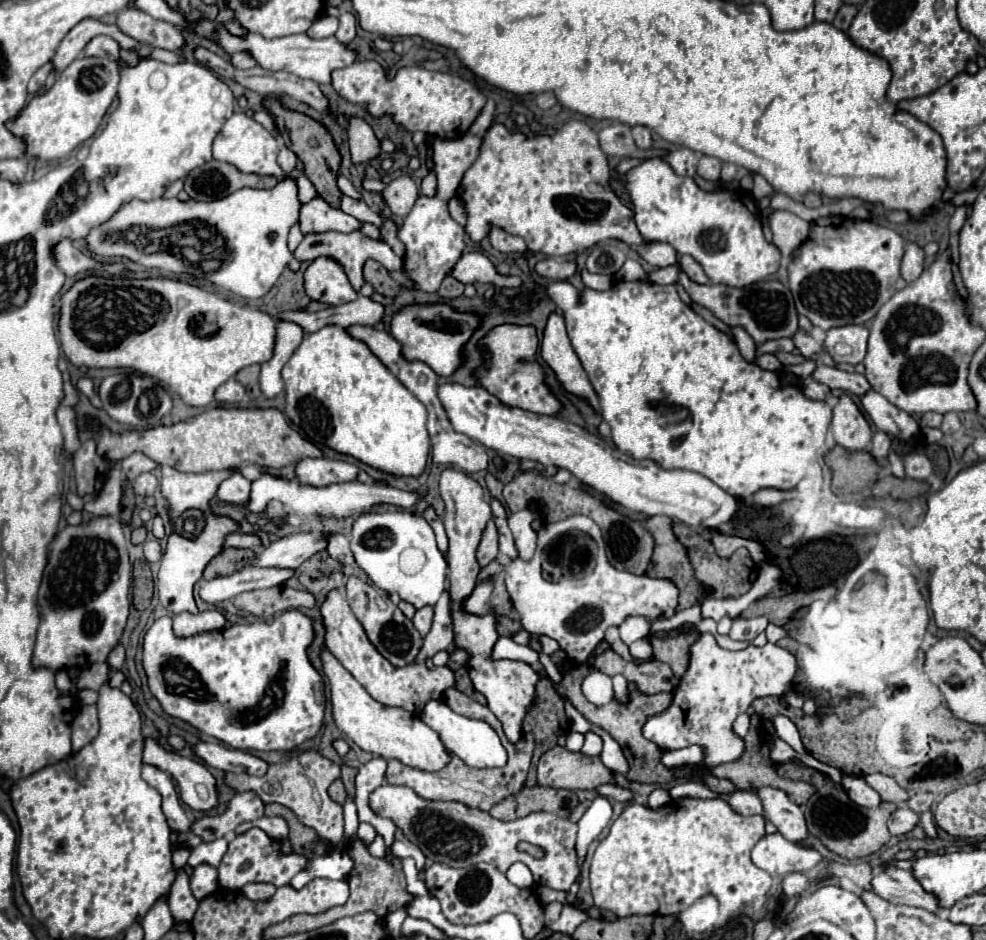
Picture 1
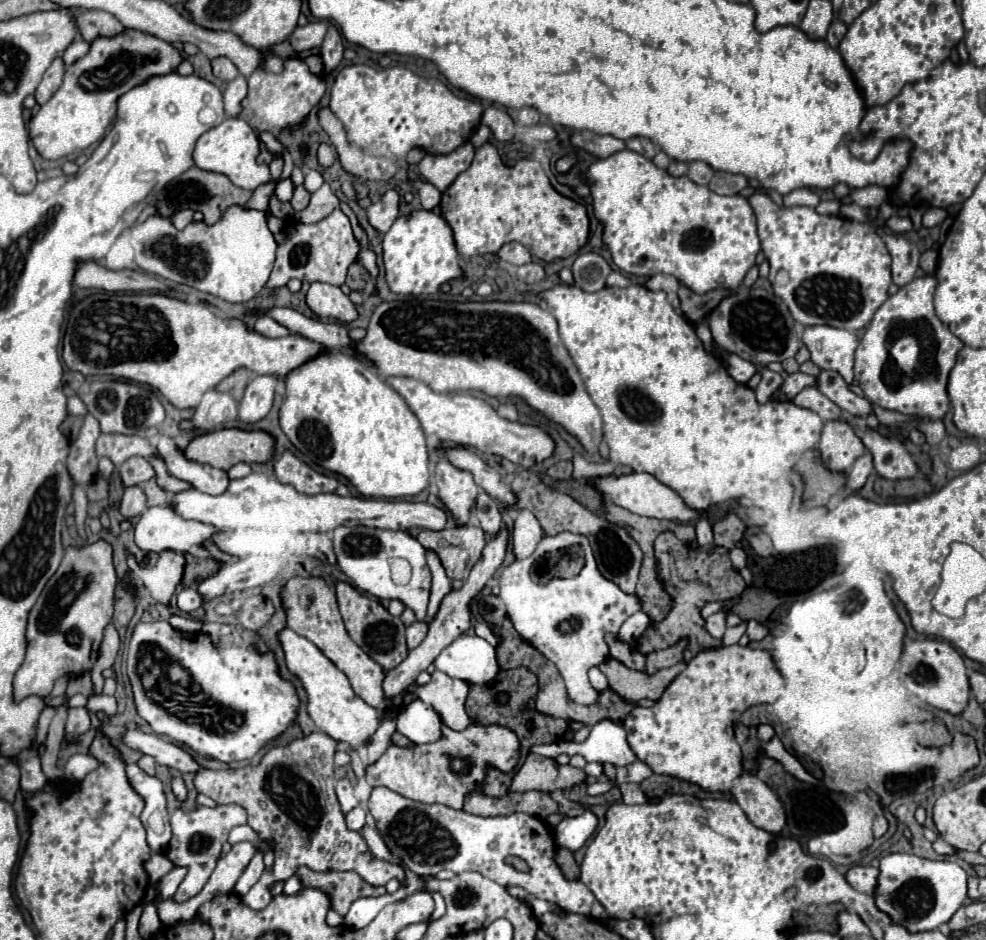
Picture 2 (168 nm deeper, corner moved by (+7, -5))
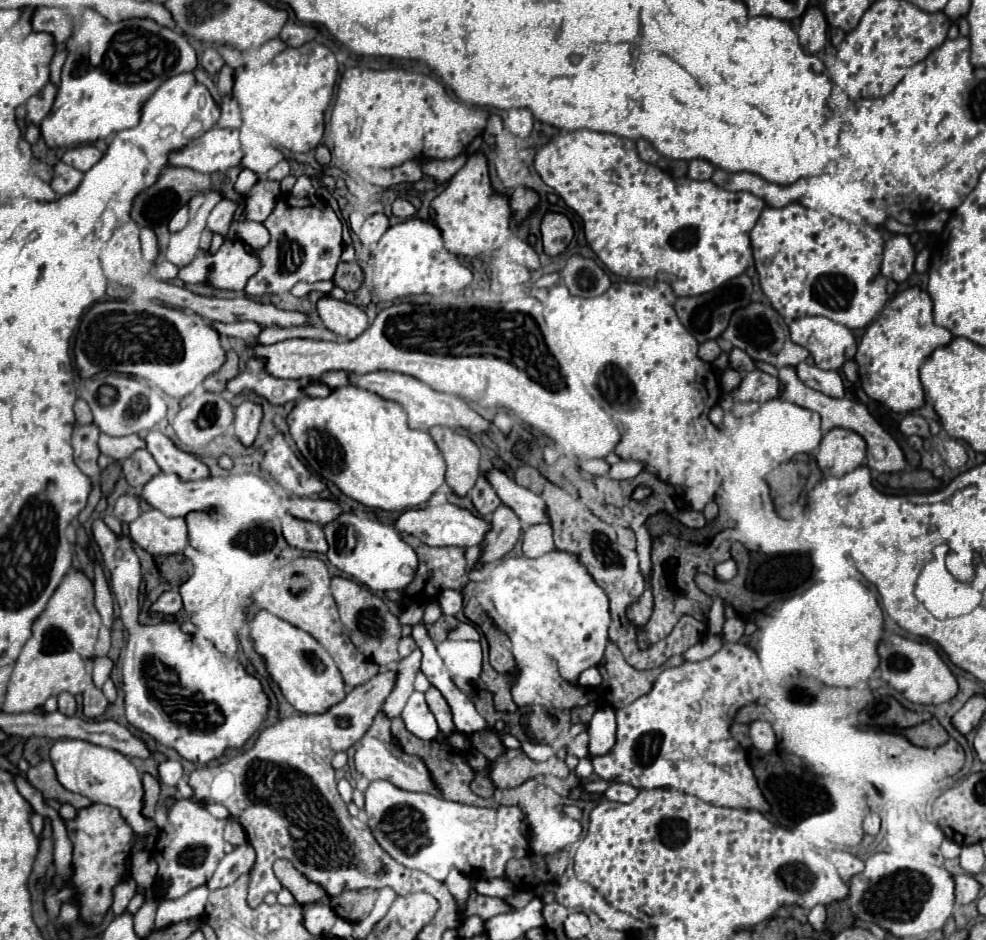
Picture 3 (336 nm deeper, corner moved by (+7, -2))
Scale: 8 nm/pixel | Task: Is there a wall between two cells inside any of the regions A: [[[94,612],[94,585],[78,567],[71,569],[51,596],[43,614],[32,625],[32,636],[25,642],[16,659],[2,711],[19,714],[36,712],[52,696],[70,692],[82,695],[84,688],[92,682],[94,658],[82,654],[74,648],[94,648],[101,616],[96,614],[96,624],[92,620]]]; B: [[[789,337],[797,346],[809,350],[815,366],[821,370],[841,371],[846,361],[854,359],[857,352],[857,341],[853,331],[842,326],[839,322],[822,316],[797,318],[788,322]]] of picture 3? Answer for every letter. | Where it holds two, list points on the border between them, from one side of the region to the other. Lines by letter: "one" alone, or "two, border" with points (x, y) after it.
A: one
B: one

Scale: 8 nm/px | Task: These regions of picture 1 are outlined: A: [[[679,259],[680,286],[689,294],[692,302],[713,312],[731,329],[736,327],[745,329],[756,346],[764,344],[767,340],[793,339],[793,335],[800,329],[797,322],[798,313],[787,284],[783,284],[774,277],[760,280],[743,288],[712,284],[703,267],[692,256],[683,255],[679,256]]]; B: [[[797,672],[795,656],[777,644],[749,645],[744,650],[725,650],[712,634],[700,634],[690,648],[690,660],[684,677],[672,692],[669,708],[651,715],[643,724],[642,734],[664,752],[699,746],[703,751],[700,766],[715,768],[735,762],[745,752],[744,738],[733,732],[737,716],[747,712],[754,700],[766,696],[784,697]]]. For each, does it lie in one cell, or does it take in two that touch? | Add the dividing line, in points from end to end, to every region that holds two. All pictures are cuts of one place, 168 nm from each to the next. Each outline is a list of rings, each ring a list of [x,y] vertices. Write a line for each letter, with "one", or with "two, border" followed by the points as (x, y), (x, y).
A: two, border (681, 271), (696, 283), (709, 283)
B: one

